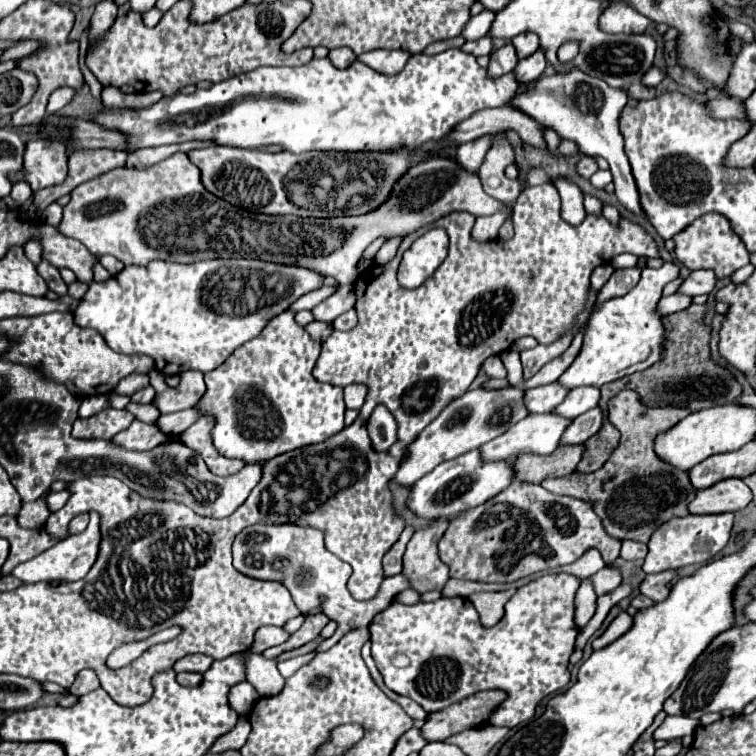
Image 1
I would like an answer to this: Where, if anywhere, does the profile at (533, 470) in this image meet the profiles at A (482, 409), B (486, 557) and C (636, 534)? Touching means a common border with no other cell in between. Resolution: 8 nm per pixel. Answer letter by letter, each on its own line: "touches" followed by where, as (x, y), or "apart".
A: apart
B: touches (527, 482)
C: touches (557, 476)

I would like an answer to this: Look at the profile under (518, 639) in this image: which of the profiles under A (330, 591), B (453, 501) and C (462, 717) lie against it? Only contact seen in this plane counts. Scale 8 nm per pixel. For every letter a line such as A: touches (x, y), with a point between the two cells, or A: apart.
A: touches (378, 613)
B: apart
C: touches (471, 696)

